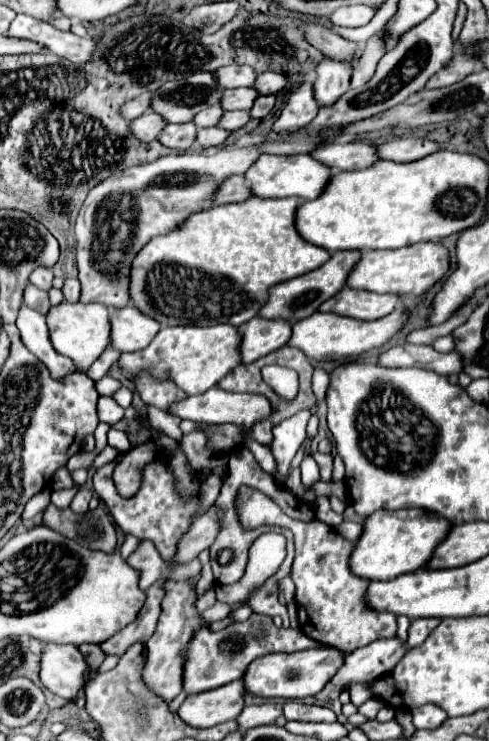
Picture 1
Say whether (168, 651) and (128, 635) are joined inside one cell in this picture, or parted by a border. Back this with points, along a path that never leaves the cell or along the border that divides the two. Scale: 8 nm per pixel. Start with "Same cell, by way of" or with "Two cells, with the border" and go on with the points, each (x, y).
Two cells, with the border (145, 644), (156, 631), (156, 626), (159, 617), (162, 613), (162, 602), (165, 598), (164, 584), (166, 583), (167, 579)

